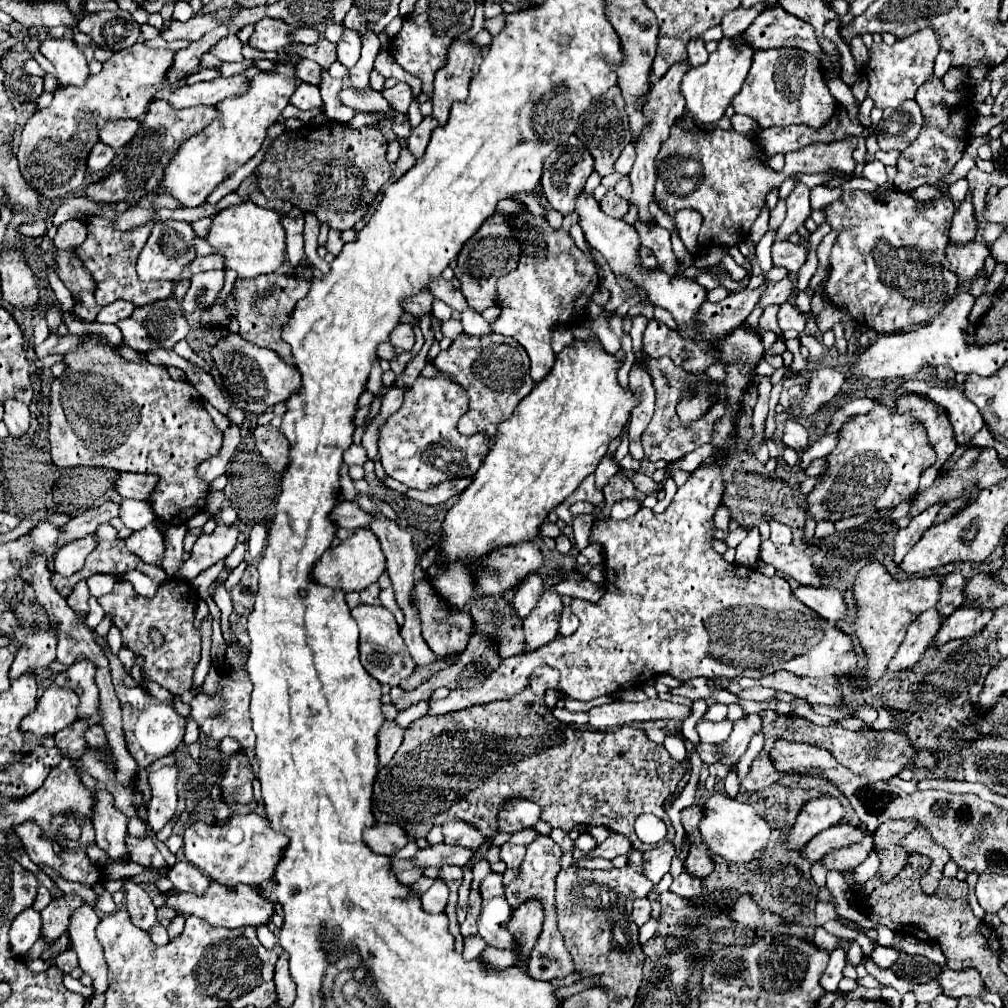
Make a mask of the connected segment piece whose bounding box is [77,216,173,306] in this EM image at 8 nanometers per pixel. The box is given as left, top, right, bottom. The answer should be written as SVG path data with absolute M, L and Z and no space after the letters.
M85 216L87 220L87 240L77 248L77 254L81 256L85 268L93 274L95 282L97 282L97 290L95 290L95 300L101 306L107 306L115 300L129 300L135 306L145 306L151 304L153 300L163 300L169 298L173 294L173 282L161 282L161 284L151 284L151 282L141 282L137 278L137 258L151 234L153 224L143 224L137 226L133 230L127 232L119 232L113 230L111 222L107 218L99 218L99 216Z

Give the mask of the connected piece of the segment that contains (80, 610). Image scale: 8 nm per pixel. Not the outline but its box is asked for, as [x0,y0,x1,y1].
[67,582,89,622]

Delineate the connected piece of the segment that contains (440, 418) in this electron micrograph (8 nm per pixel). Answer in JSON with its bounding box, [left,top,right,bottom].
[379,374,491,490]

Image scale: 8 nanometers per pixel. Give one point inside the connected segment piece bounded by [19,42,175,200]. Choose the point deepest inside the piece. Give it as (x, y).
(56, 140)

